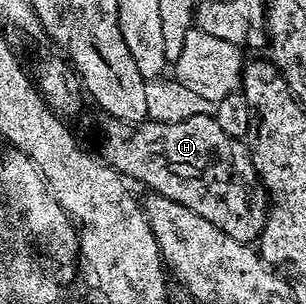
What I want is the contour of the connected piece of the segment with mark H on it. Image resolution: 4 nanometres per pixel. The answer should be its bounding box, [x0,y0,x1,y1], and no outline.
[98,114,268,245]

